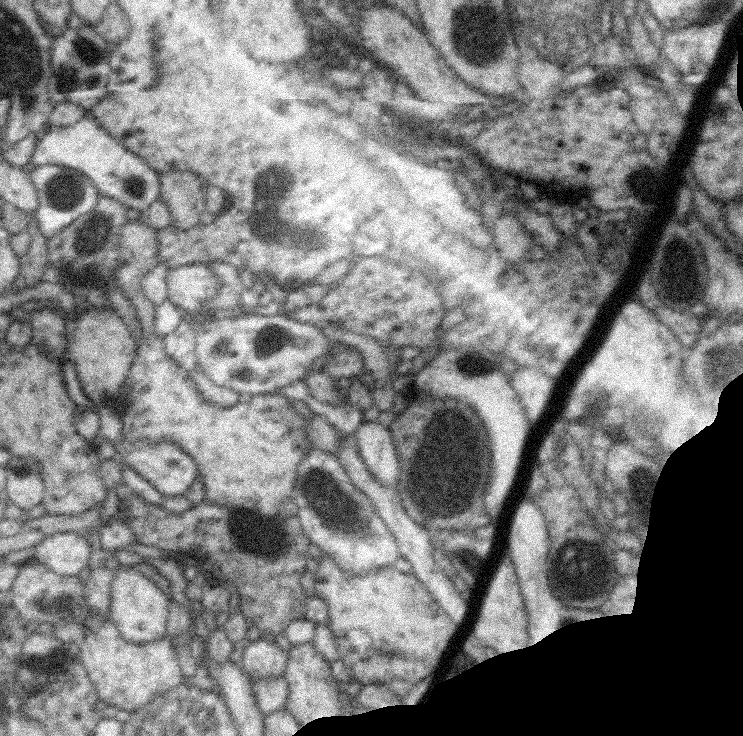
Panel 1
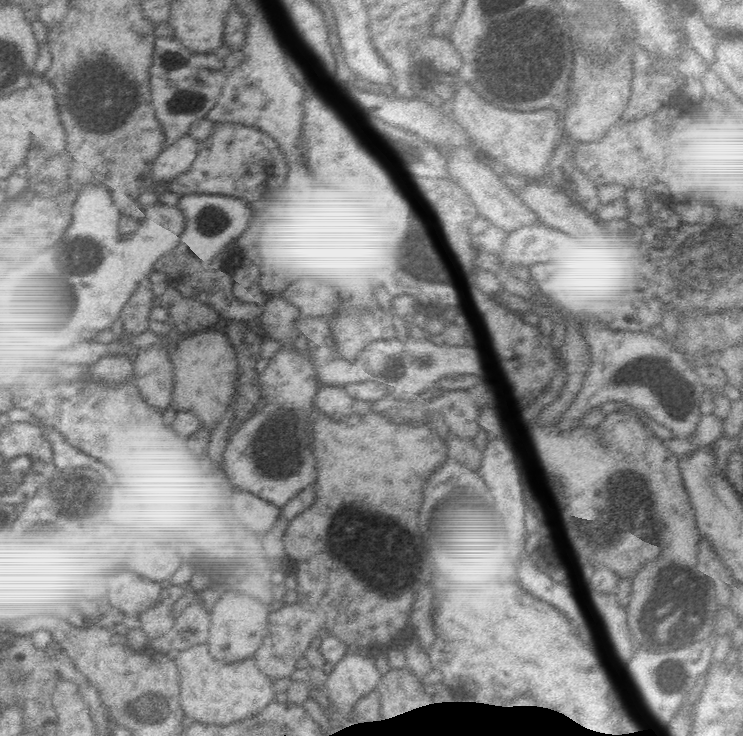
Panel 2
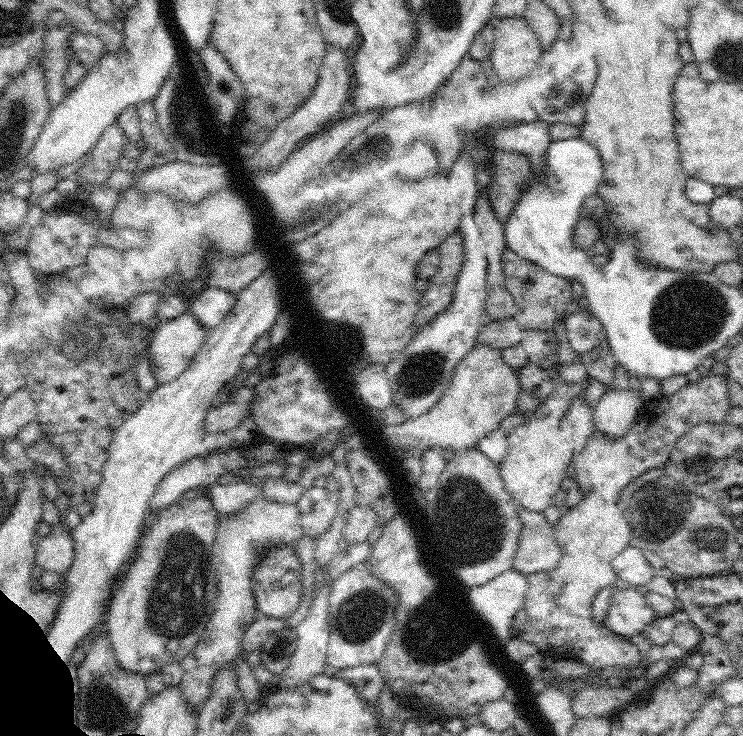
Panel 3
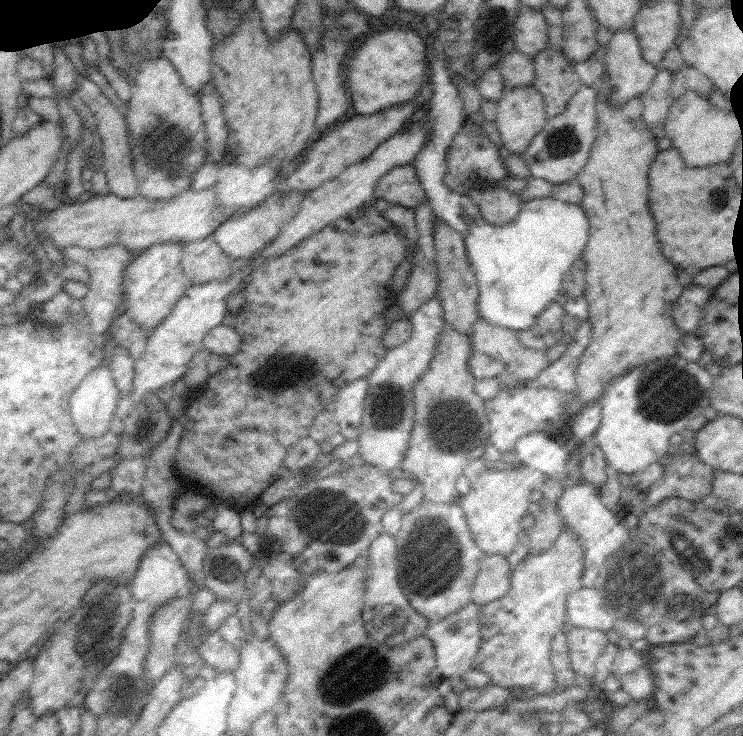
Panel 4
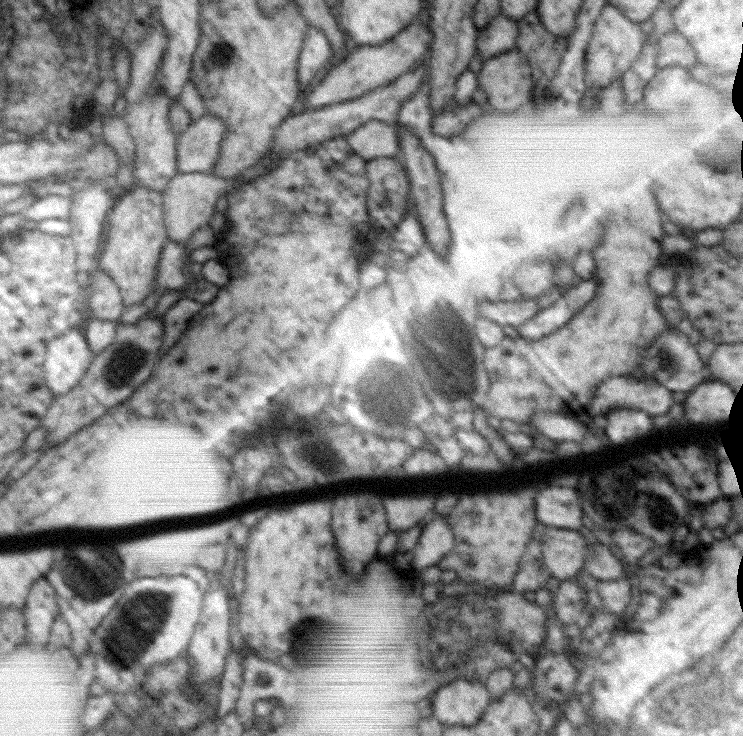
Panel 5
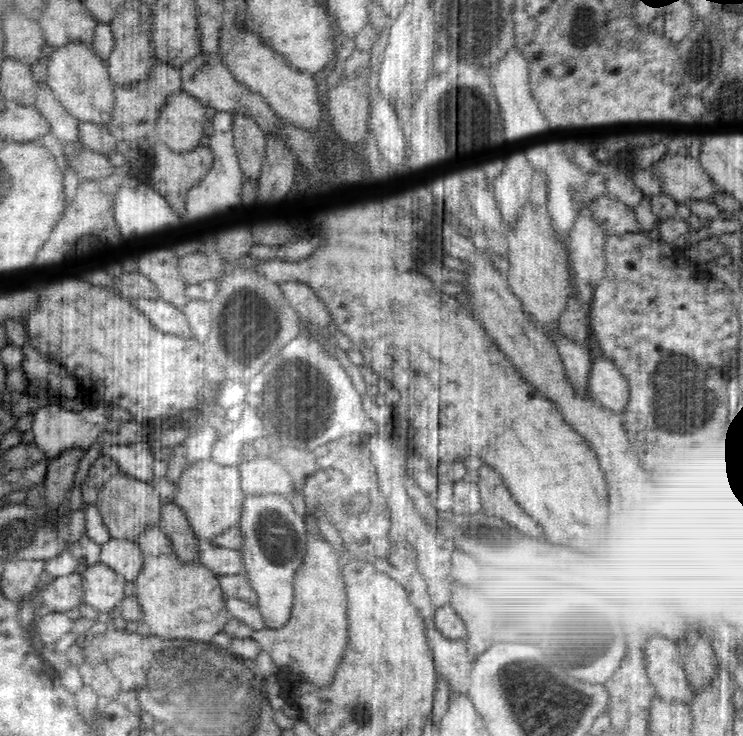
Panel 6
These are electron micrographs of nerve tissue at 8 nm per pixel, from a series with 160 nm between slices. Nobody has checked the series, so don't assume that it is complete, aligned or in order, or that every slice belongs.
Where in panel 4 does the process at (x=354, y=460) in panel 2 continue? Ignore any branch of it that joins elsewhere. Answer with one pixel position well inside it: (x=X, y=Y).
(x=352, y=704)

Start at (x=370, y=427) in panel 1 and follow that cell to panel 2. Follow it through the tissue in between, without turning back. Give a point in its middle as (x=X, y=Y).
(x=498, y=467)

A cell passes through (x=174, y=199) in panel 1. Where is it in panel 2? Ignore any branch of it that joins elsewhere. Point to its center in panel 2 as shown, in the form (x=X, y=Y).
(x=362, y=323)

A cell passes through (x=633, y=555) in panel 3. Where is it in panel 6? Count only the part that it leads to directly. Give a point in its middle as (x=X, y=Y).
(x=125, y=557)

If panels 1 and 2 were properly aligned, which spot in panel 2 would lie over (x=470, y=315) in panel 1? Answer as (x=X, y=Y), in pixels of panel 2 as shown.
(x=560, y=351)

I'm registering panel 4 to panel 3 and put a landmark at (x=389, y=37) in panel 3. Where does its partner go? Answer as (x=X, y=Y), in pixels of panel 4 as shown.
(x=401, y=90)

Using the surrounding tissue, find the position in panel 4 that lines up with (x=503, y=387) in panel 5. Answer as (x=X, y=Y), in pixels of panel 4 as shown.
(x=507, y=432)

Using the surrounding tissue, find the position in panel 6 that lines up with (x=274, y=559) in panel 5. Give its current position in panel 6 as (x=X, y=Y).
(x=396, y=617)

